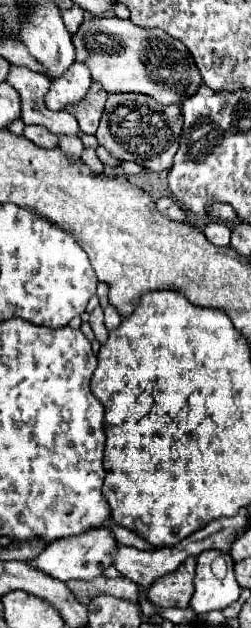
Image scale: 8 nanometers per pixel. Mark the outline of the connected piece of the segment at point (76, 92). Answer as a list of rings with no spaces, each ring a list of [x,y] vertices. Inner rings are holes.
[[[75,61],[71,69],[67,69],[67,73],[51,81],[49,91],[45,95],[45,107],[51,111],[63,111],[67,103],[77,103],[79,99],[83,99],[89,85],[91,75],[87,73],[87,67]]]

